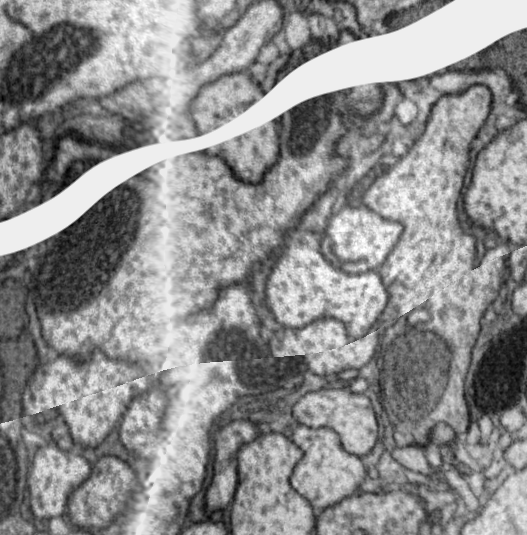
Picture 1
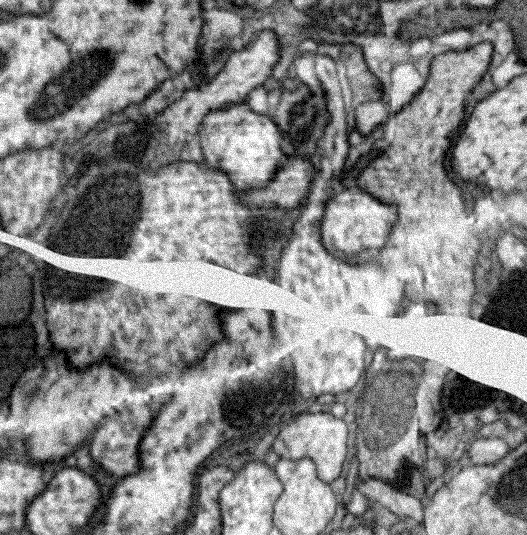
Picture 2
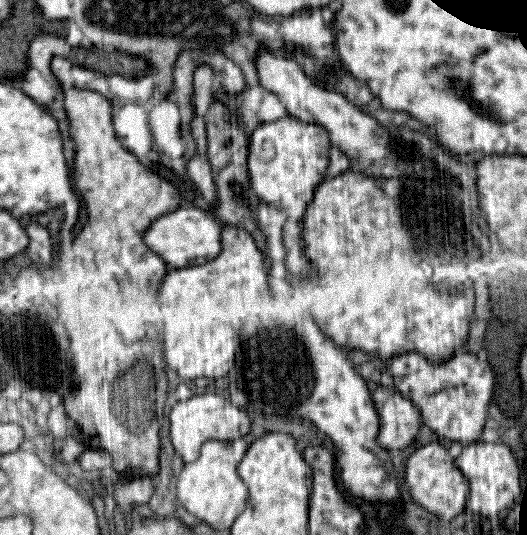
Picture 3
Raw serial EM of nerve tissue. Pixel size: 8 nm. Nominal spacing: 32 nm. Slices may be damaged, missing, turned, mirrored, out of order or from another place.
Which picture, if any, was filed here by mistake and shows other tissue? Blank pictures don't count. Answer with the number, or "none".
none

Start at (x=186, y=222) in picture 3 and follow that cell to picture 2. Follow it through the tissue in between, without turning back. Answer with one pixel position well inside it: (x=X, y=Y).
(x=355, y=223)

